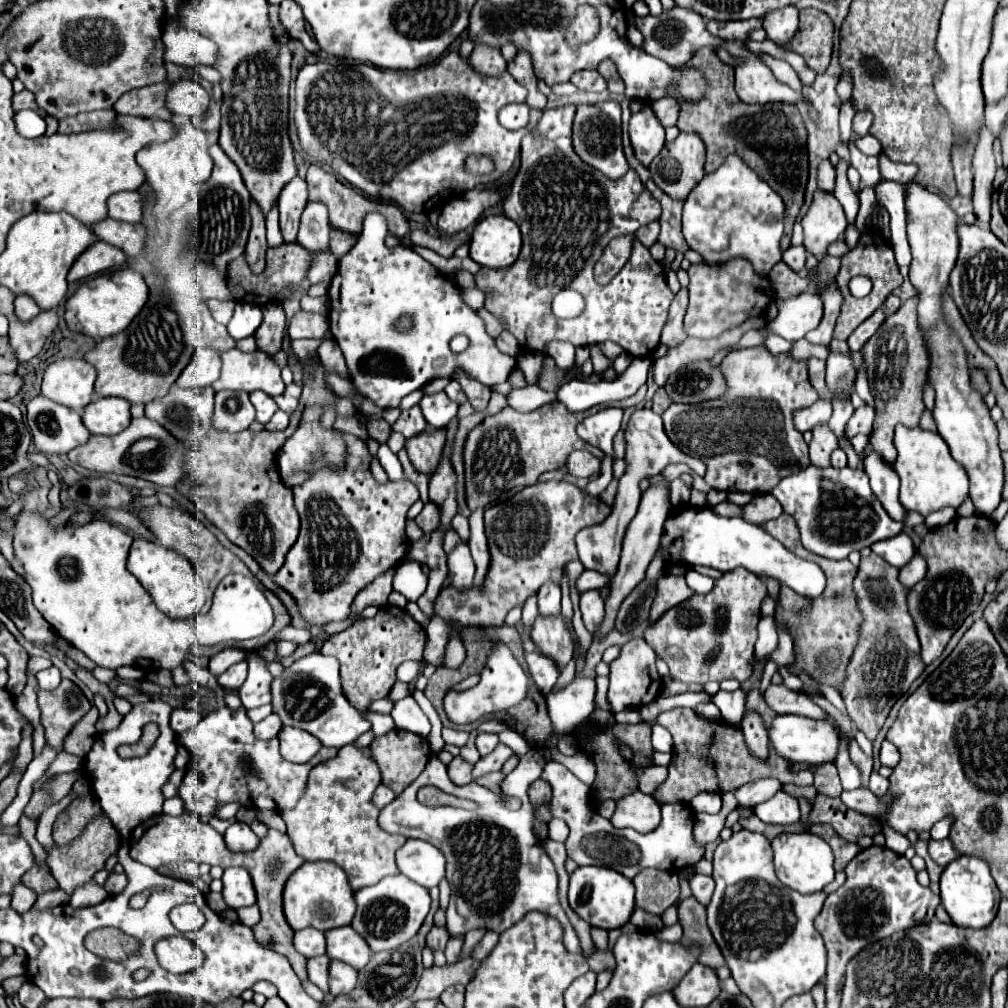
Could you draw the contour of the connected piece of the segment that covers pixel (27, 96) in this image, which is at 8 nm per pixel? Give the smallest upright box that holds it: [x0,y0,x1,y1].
[12,90,42,112]

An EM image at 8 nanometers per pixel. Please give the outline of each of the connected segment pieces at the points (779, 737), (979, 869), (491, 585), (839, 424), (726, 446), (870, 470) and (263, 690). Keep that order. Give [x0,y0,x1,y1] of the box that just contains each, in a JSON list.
[[768,714,838,764],[940,856,996,928],[434,480,608,626],[826,350,856,436],[664,346,818,494],[864,454,906,522],[238,652,272,710]]

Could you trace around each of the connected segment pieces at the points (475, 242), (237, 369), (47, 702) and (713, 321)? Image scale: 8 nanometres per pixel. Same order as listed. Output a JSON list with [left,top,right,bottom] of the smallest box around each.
[[470,216,520,268],[212,348,284,396],[38,680,90,750],[684,258,776,338]]

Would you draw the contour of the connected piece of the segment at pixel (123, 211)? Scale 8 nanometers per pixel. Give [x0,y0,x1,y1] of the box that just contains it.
[108,192,142,222]

